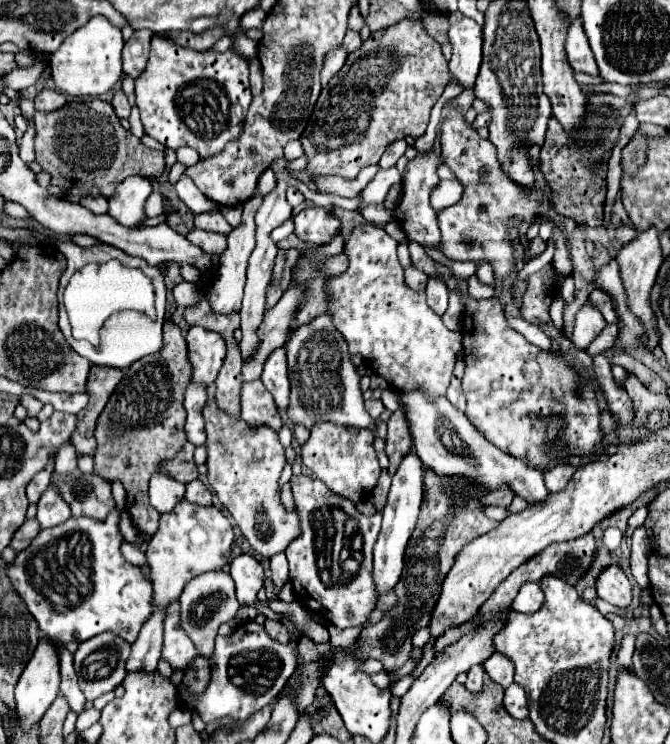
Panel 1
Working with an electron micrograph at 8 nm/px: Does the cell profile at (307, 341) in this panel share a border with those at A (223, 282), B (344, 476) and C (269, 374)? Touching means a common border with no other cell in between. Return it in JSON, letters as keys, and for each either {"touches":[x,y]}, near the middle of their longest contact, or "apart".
{"A":"apart","B":{"touches":[341,424]},"C":{"touches":[288,377]}}

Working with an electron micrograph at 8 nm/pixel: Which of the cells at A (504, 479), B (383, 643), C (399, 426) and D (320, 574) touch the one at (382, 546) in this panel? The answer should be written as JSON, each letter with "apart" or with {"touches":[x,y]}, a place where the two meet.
{"A":{"touches":[419,458]},"B":{"touches":[413,529]},"C":{"touches":[400,462]},"D":{"touches":[373,557]}}

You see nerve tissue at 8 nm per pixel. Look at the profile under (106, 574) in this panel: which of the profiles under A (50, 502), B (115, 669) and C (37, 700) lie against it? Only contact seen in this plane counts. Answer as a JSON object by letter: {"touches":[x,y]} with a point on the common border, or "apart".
{"A":{"touches":[57,525]},"B":{"touches":[109,632]},"C":{"touches":[50,637]}}

